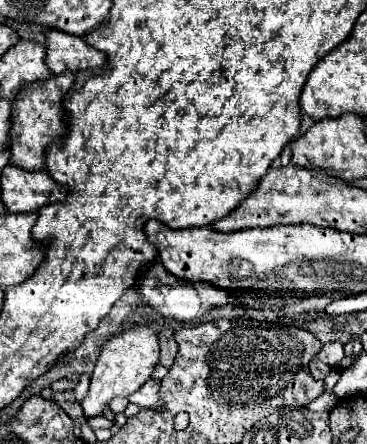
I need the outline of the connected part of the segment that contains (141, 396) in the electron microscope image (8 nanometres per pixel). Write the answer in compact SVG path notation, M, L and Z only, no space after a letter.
M152 379L146 381L144 387L140 387L136 393L132 393L130 403L138 405L138 407L146 407L146 409L156 409L156 411L164 411L164 403L160 401L160 381Z

